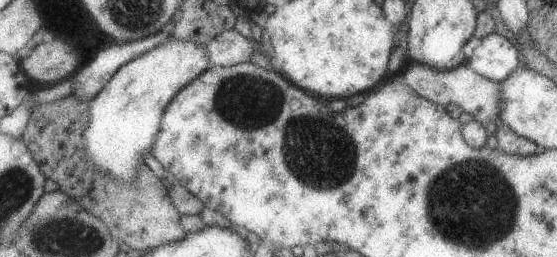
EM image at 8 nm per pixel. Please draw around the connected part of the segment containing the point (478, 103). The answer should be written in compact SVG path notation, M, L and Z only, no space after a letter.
M466 61L451 69L436 69L424 63L410 64L400 79L406 86L430 102L445 107L446 104L457 104L464 112L471 114L482 126L487 122L498 120L499 88L498 81L491 81L476 74Z

